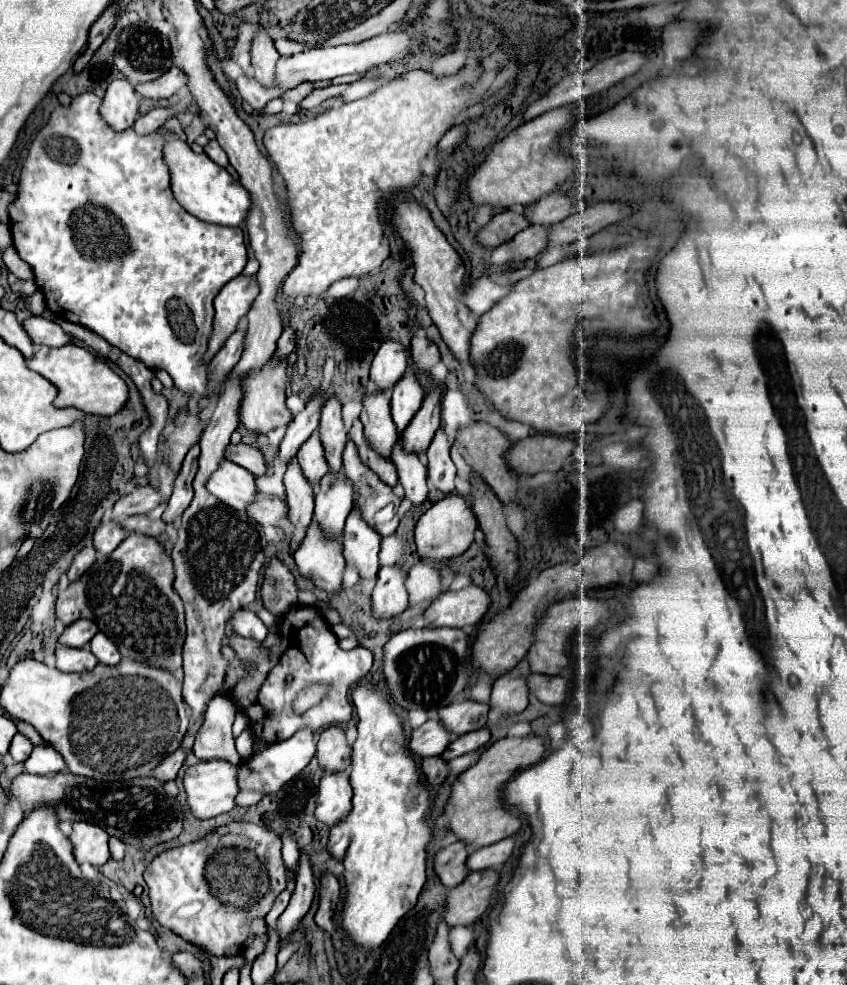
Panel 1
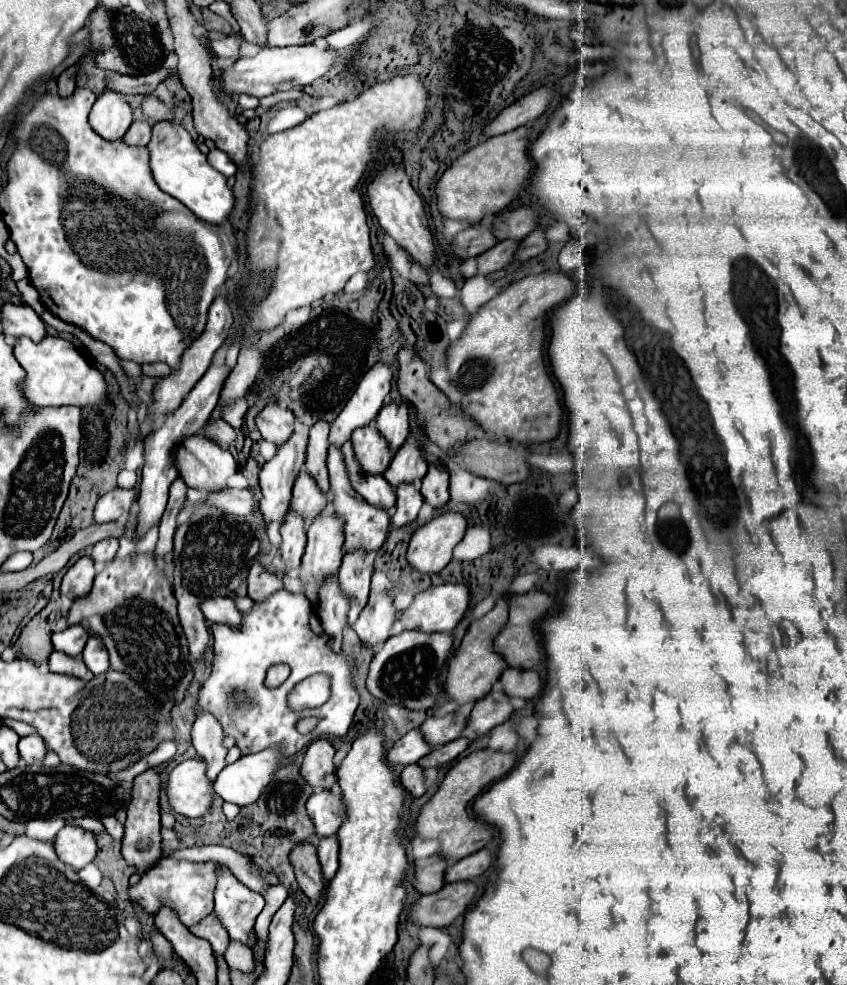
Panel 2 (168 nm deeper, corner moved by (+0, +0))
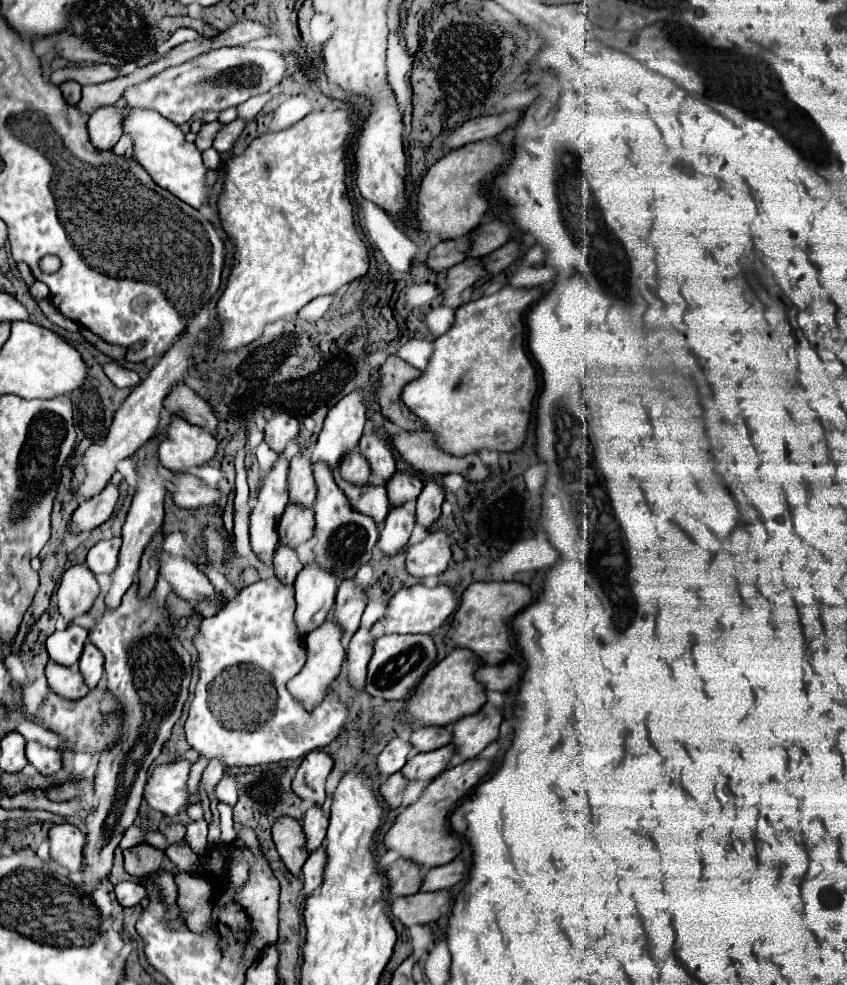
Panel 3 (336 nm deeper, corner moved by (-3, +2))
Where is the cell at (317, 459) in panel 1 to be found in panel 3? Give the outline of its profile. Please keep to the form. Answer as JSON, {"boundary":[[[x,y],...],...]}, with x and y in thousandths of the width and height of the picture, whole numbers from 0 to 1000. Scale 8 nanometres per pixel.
{"boundary":[[[341,512],[329,528],[329,552],[351,556],[370,544],[370,532],[367,516]]]}

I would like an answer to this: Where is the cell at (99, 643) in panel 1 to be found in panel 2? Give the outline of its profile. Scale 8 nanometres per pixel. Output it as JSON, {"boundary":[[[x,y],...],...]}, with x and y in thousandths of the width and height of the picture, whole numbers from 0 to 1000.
{"boundary":[[[106,646],[106,650],[102,652],[102,658],[97,662],[97,668],[102,672],[102,676],[111,682],[111,684],[123,684],[130,678],[128,672],[128,660],[123,660],[123,654],[118,652],[118,648]]]}

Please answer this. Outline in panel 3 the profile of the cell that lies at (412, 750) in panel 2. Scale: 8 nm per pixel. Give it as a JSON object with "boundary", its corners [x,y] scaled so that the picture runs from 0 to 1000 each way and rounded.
{"boundary":[[[464,749],[452,759],[452,763],[445,768],[445,782],[447,782],[447,786],[450,788],[462,788],[462,786],[471,784],[478,778],[478,774],[481,774],[483,763],[485,763],[485,755],[483,753]]]}

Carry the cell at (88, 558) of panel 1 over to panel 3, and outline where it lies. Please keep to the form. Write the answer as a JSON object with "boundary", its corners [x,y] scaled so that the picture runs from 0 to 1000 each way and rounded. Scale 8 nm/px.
{"boundary":[[[96,573],[84,575],[67,597],[67,615],[72,625],[84,631],[89,625],[96,625],[107,619],[112,607],[117,605],[117,595],[110,581]]]}

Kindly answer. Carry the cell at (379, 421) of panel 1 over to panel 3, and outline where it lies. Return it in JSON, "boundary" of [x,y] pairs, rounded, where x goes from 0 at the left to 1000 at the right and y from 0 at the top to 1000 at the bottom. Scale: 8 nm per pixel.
{"boundary":[[[417,457],[414,461],[410,461],[400,473],[403,477],[403,483],[405,487],[414,489],[414,491],[433,491],[436,489],[436,483],[438,483],[438,477],[436,477],[436,471],[433,467],[424,461],[424,457]]]}

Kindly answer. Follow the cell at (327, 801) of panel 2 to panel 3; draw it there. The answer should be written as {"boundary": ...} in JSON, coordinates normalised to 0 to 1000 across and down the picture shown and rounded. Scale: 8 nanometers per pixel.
{"boundary":[[[367,818],[355,835],[355,841],[358,841],[358,847],[360,847],[360,861],[365,865],[379,861],[381,853],[384,853],[384,845],[386,845],[386,837],[388,837],[388,830],[381,826],[379,820],[374,818]]]}

